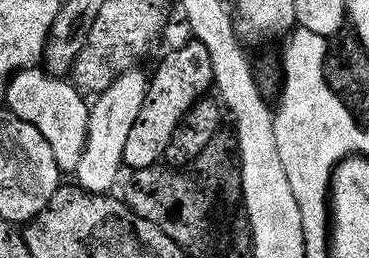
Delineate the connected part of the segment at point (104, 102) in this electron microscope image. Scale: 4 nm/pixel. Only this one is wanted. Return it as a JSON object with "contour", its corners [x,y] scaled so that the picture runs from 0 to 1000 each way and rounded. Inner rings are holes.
{"contour":[[[366,260],[344,283],[317,287],[301,310],[293,353],[263,364],[257,391],[266,395],[255,391],[241,411],[233,581],[206,667],[209,713],[238,748],[295,752],[306,736],[298,729],[320,702],[320,667],[333,667],[331,605],[347,558],[347,519],[358,512],[358,477],[379,461],[379,415],[390,415],[396,380],[401,298],[385,275]]]}

